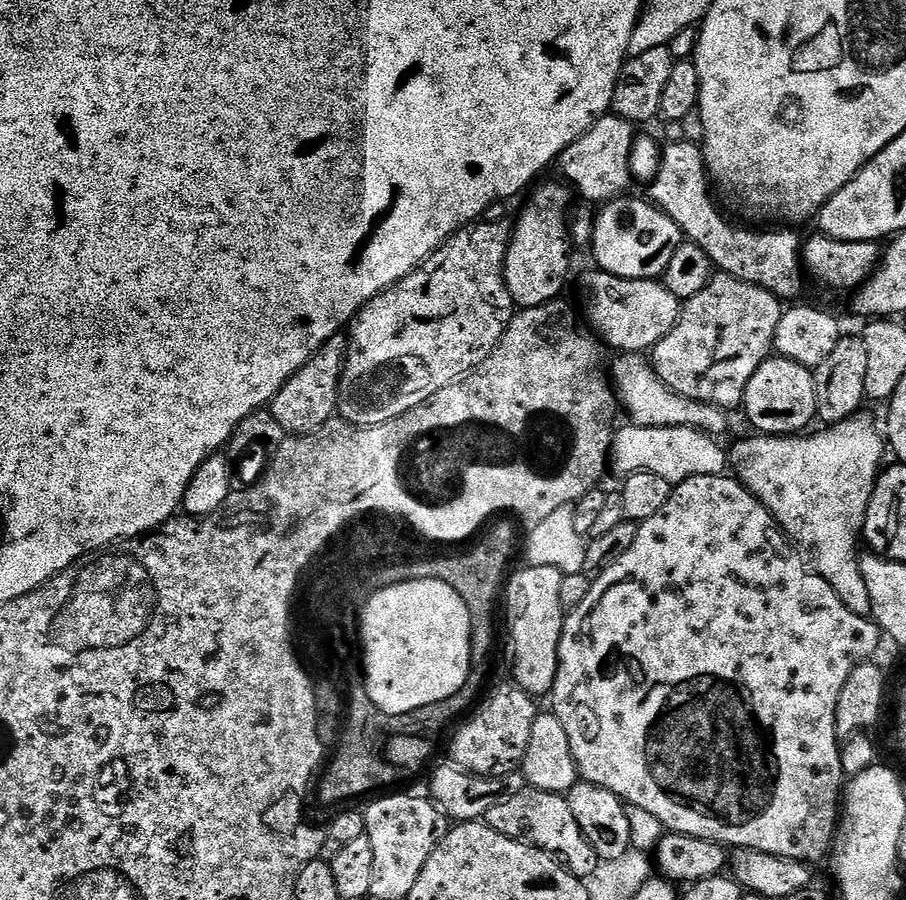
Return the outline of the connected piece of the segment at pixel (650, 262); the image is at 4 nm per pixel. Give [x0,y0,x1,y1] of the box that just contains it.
[590,194,682,280]

